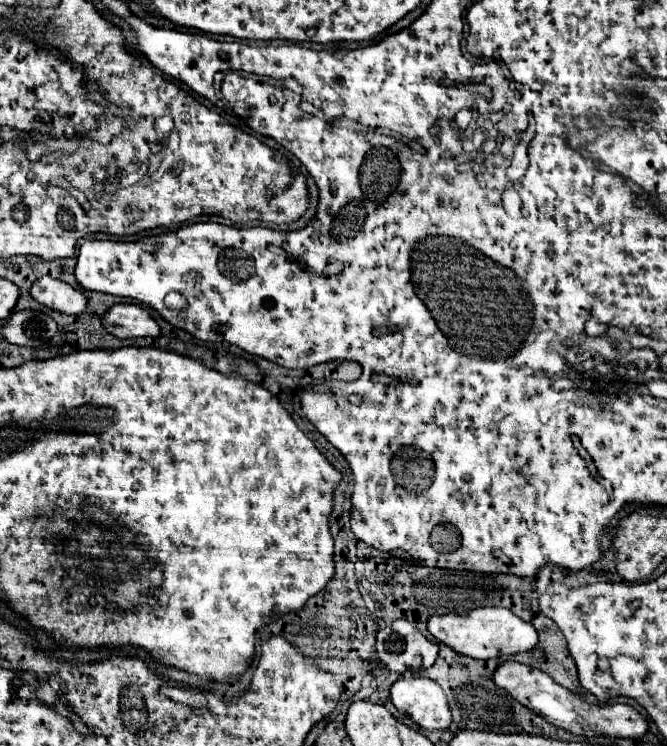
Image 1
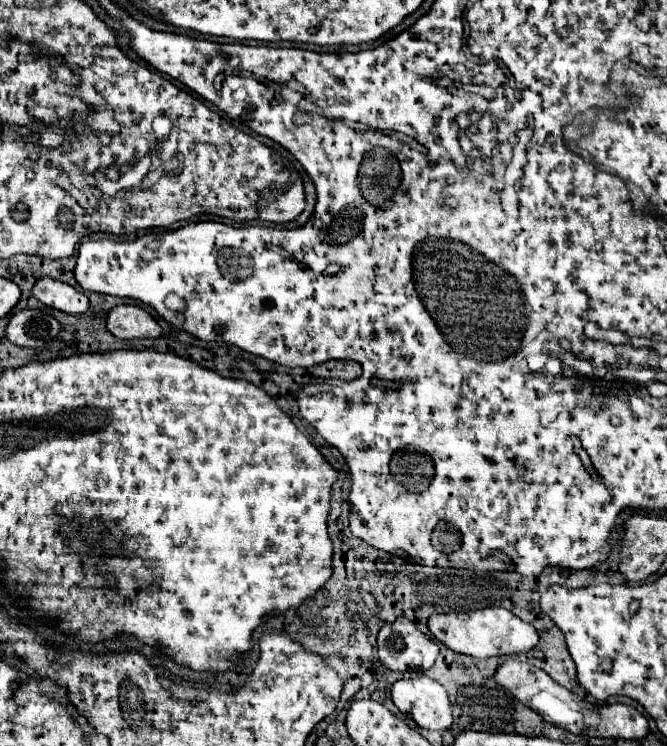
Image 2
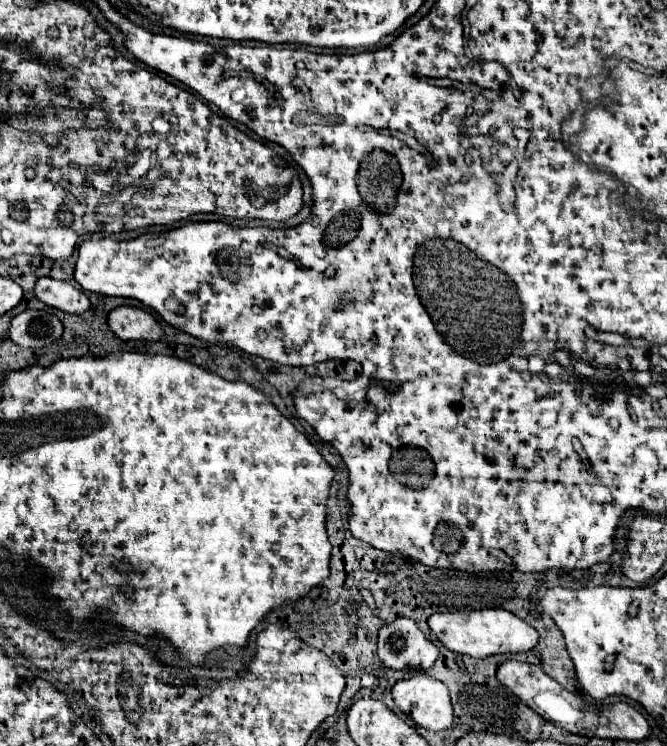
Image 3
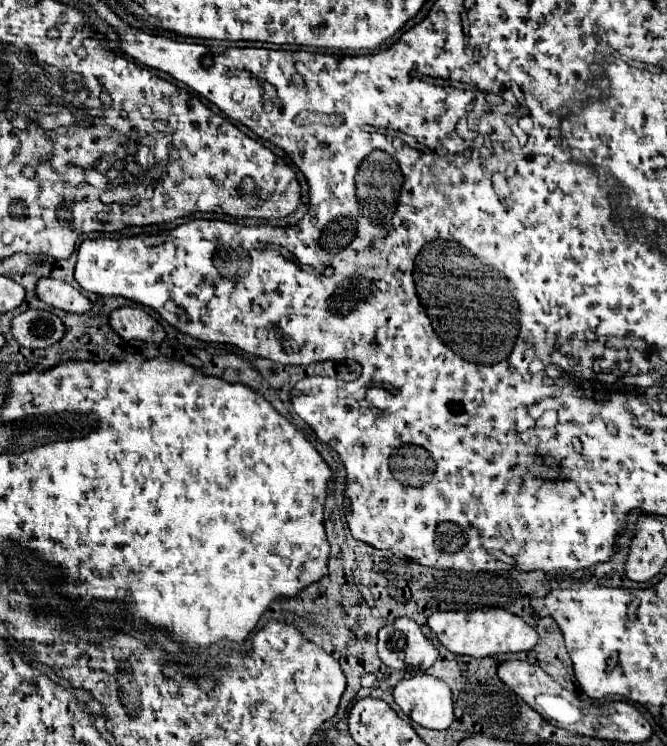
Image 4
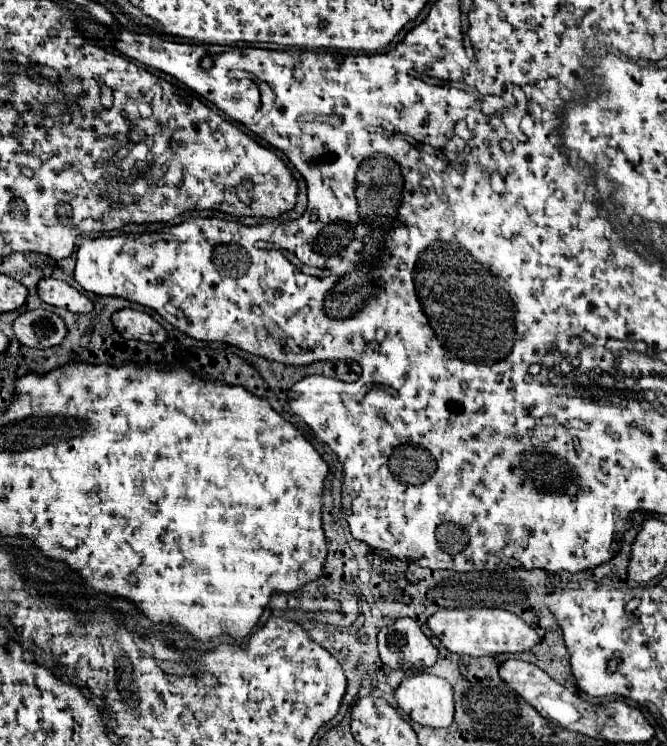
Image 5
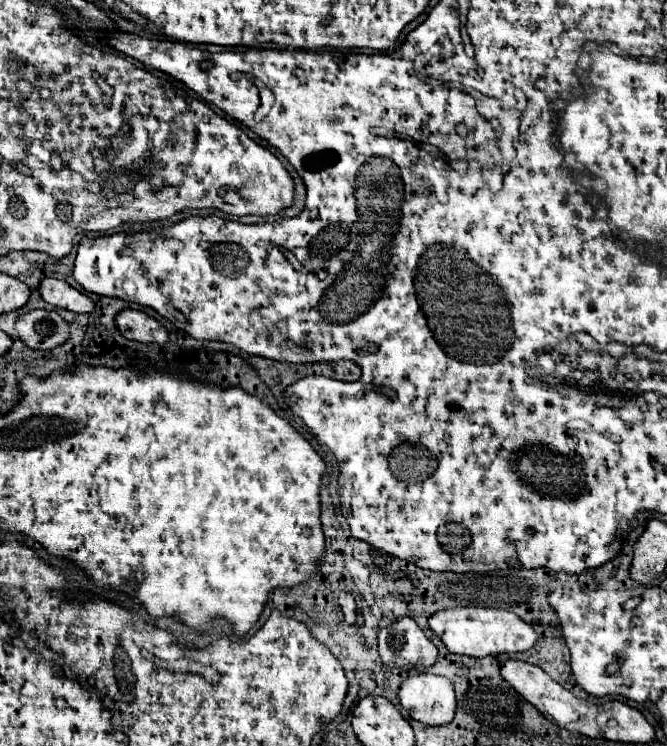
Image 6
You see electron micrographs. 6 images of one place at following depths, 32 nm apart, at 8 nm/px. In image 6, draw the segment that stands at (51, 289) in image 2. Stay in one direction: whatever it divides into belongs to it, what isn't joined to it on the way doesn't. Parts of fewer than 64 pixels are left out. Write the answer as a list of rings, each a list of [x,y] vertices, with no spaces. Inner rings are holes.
[[[44,278],[40,282],[40,296],[44,302],[58,306],[58,308],[66,308],[72,312],[92,312],[94,310],[94,302],[82,294],[80,290],[72,288],[68,282],[64,280],[56,280],[56,278]]]

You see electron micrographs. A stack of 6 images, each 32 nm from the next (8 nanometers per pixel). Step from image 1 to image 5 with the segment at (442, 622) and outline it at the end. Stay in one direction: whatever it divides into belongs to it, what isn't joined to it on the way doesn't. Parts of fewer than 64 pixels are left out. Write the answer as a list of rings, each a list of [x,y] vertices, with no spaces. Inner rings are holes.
[[[472,608],[472,610],[440,610],[428,618],[430,630],[454,654],[466,656],[494,656],[502,652],[524,652],[538,642],[538,634],[522,618],[500,608]]]

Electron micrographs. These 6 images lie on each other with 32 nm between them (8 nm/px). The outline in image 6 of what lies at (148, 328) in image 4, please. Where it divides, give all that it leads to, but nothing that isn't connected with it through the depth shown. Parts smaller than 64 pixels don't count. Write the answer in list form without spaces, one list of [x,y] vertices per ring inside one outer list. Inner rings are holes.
[[[128,308],[118,312],[114,322],[124,338],[138,342],[156,342],[156,344],[164,344],[168,340],[166,328],[146,312]]]

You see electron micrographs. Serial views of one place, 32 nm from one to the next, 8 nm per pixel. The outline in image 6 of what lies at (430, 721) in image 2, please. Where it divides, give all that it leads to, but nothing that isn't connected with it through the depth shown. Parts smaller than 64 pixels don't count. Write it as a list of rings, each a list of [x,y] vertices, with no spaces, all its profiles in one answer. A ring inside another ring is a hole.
[[[434,674],[408,676],[398,690],[398,700],[414,720],[426,726],[450,724],[456,710],[454,684]]]

